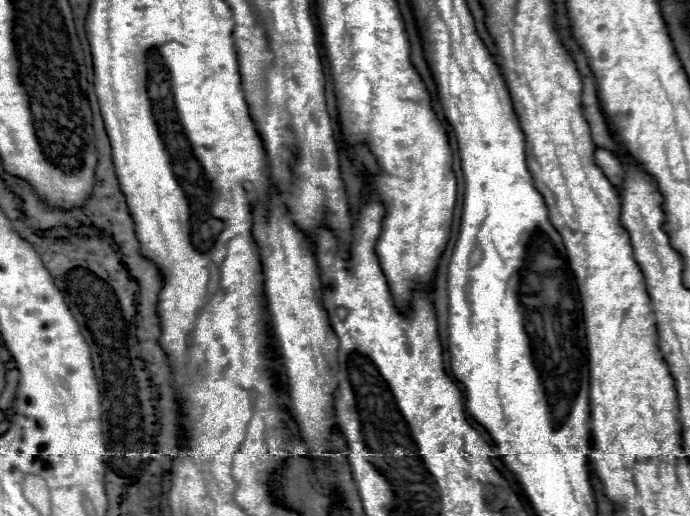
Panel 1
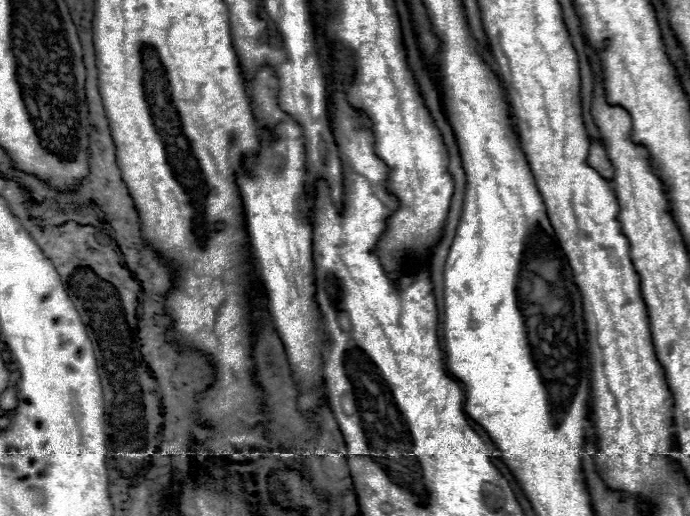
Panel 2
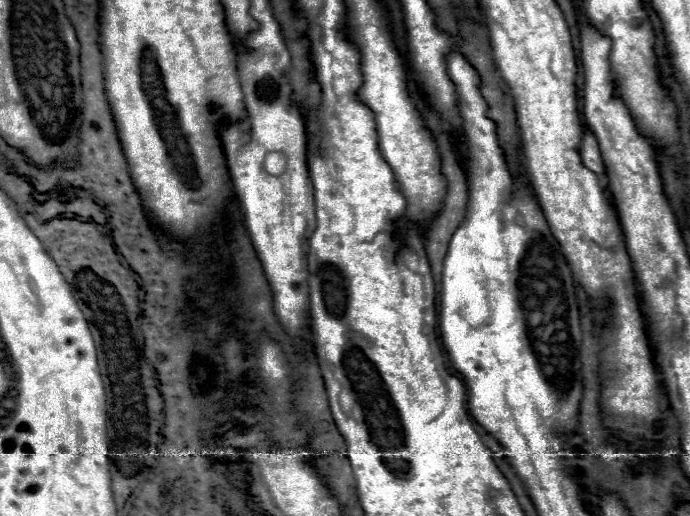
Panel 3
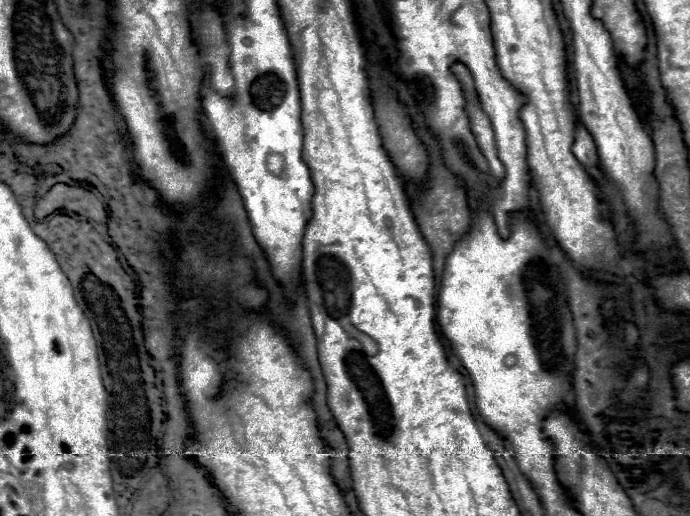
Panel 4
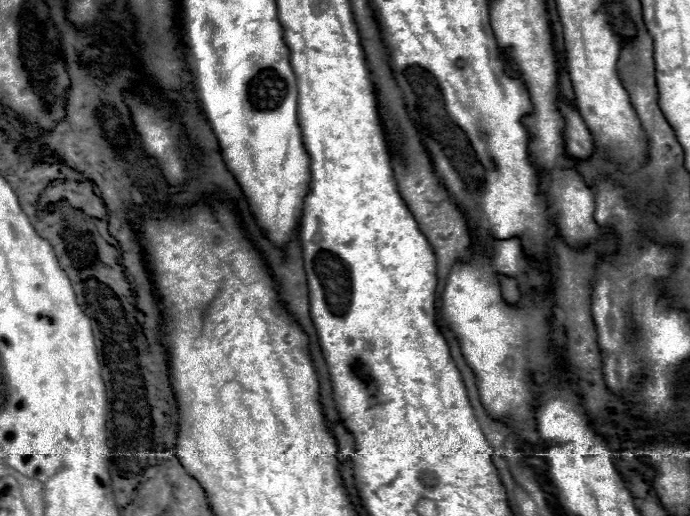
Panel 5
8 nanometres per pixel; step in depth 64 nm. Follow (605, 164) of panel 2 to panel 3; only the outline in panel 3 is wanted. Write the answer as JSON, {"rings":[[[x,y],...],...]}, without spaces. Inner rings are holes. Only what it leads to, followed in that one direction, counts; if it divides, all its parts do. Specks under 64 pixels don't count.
{"rings":[[[584,132],[584,140],[582,140],[582,164],[596,172],[596,174],[606,174],[606,166],[602,160],[602,152],[598,146],[598,140],[592,132]]]}

